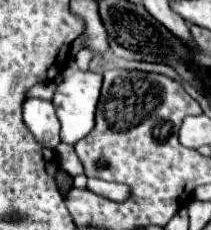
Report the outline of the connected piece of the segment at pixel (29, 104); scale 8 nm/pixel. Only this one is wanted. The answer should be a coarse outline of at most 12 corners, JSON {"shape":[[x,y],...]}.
{"shape":[[24,101],[24,123],[42,145],[60,143],[52,101]]}

